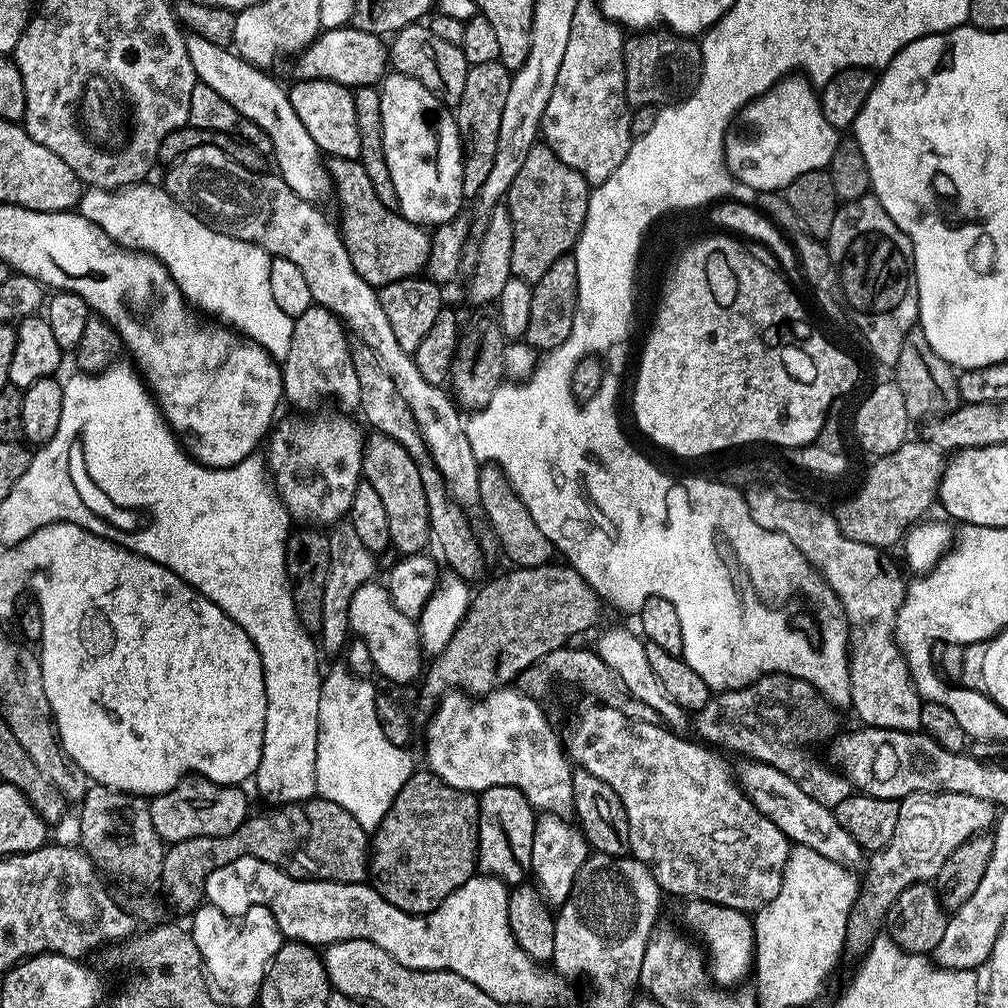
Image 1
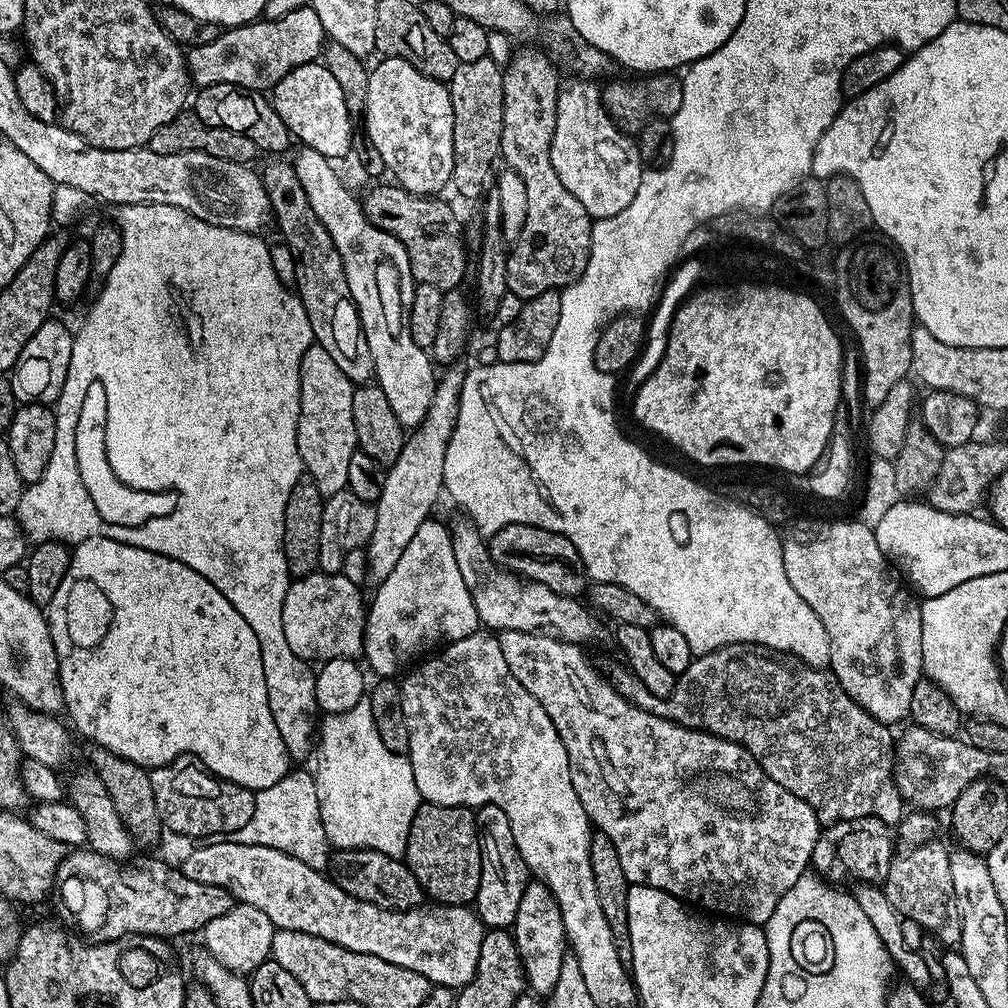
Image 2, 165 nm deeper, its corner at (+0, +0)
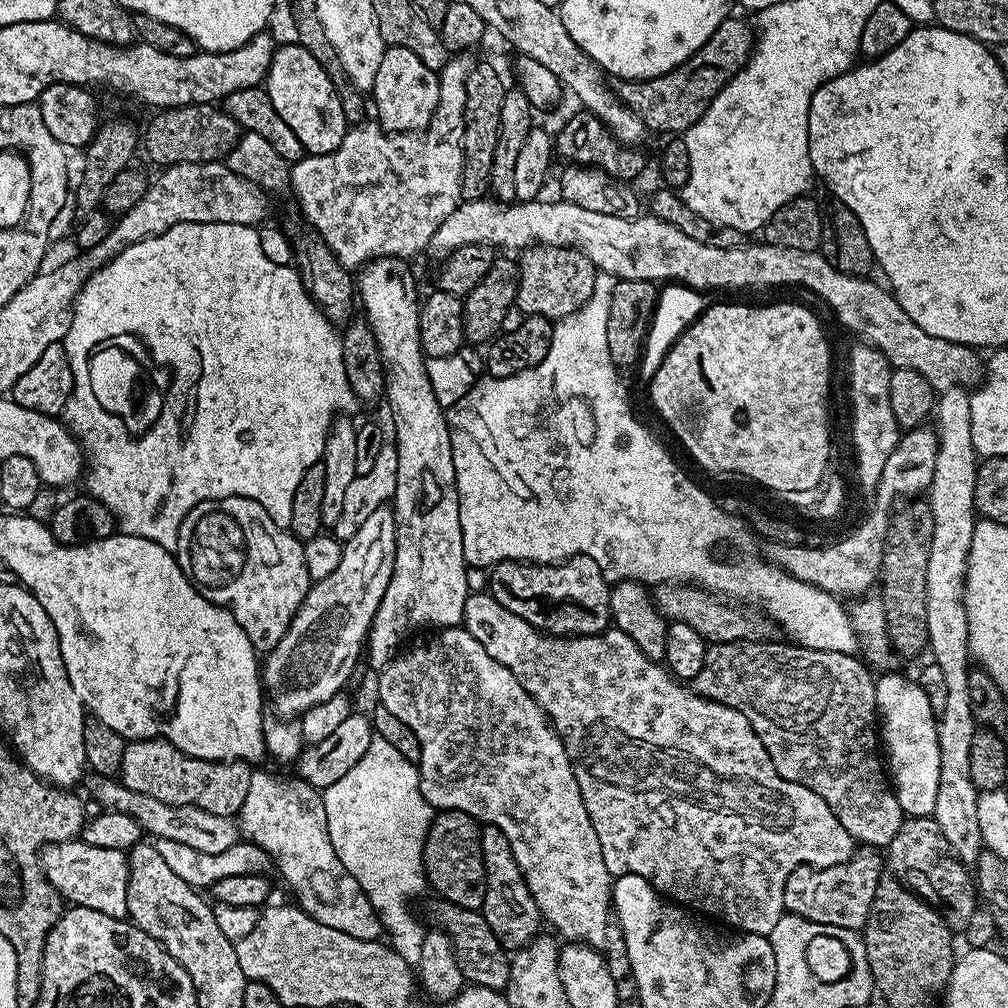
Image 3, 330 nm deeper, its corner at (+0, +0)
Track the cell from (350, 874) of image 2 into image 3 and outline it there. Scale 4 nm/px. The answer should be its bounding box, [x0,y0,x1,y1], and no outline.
[432,899,510,989]

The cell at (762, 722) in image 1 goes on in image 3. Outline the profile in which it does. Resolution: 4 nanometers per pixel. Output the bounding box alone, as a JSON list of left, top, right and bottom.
[690,640,906,850]

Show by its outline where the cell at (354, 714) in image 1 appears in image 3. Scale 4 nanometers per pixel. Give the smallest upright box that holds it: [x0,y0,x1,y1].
[323,756,434,968]

